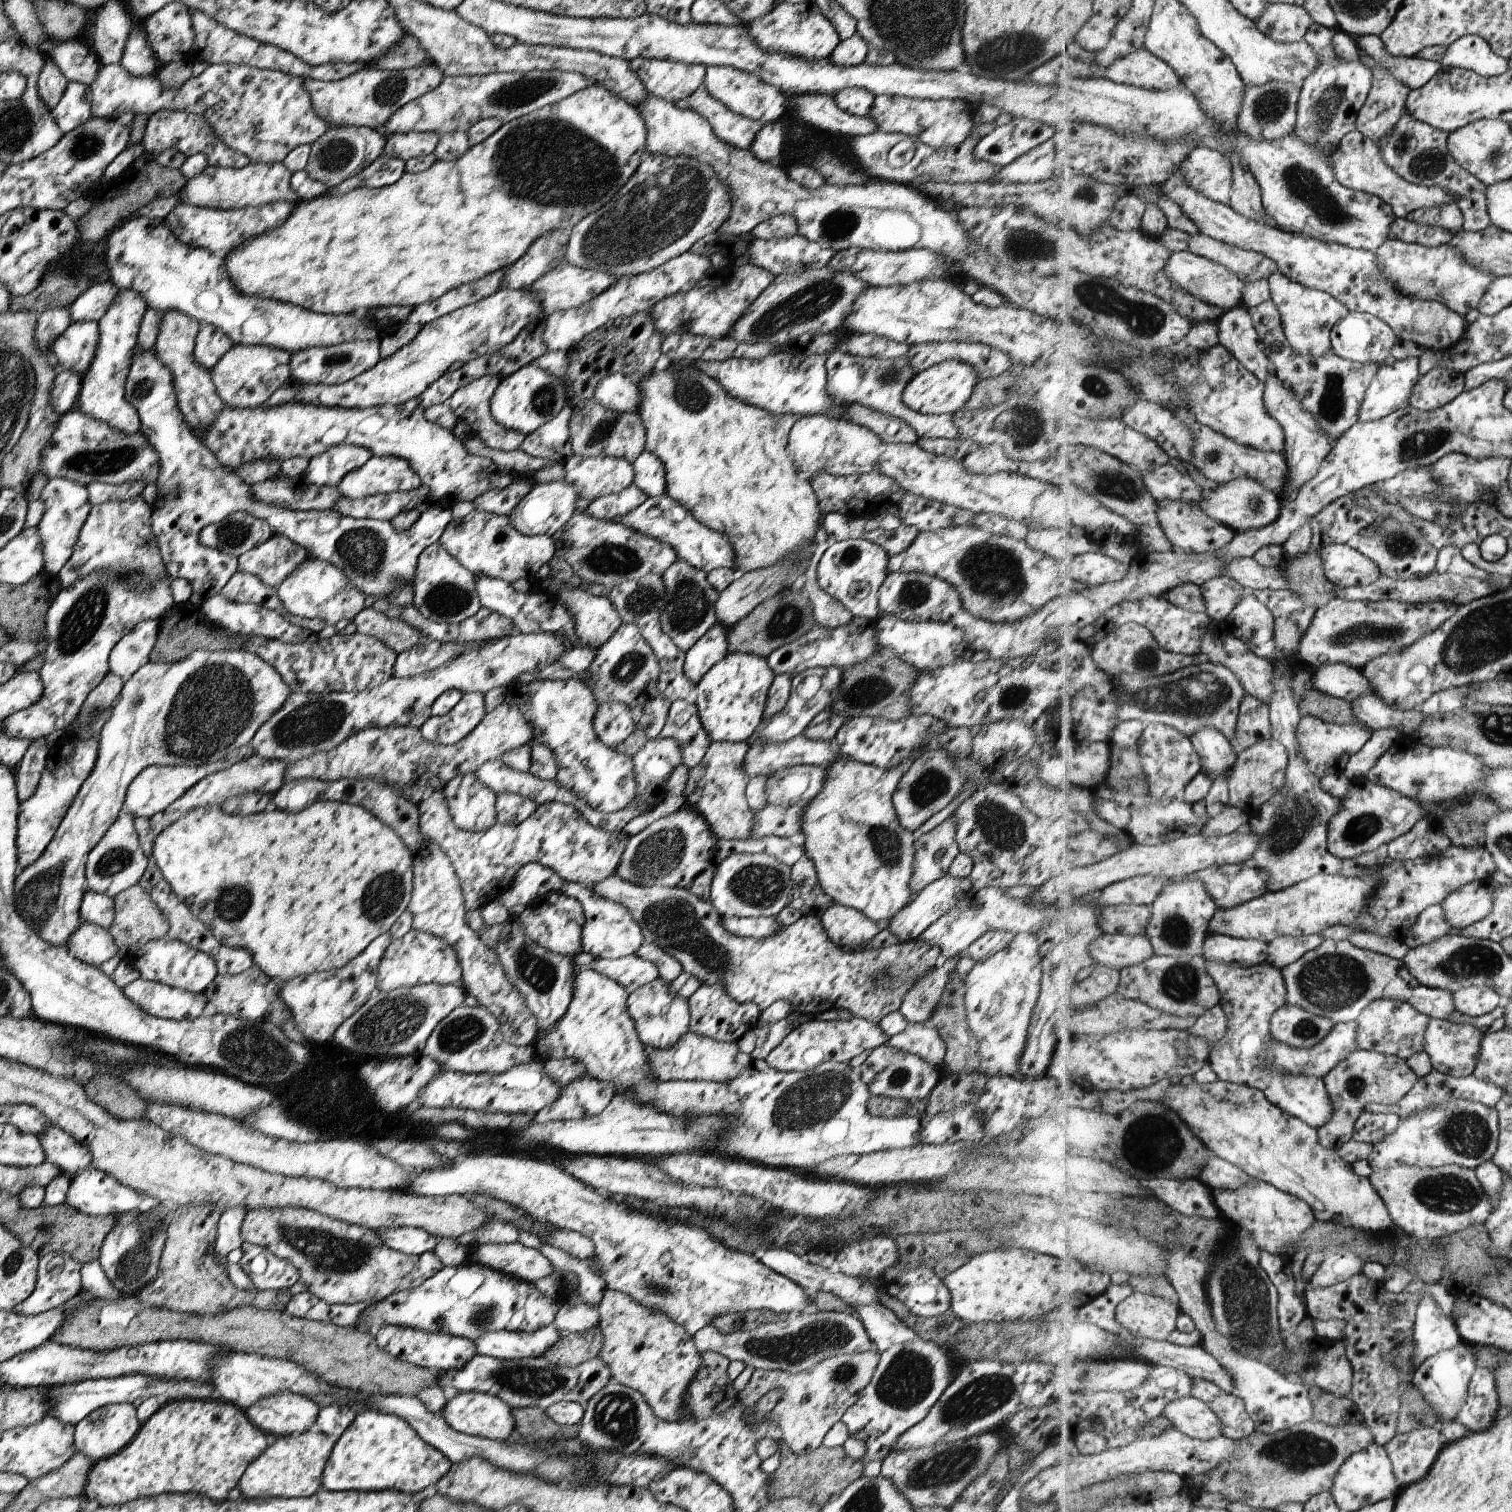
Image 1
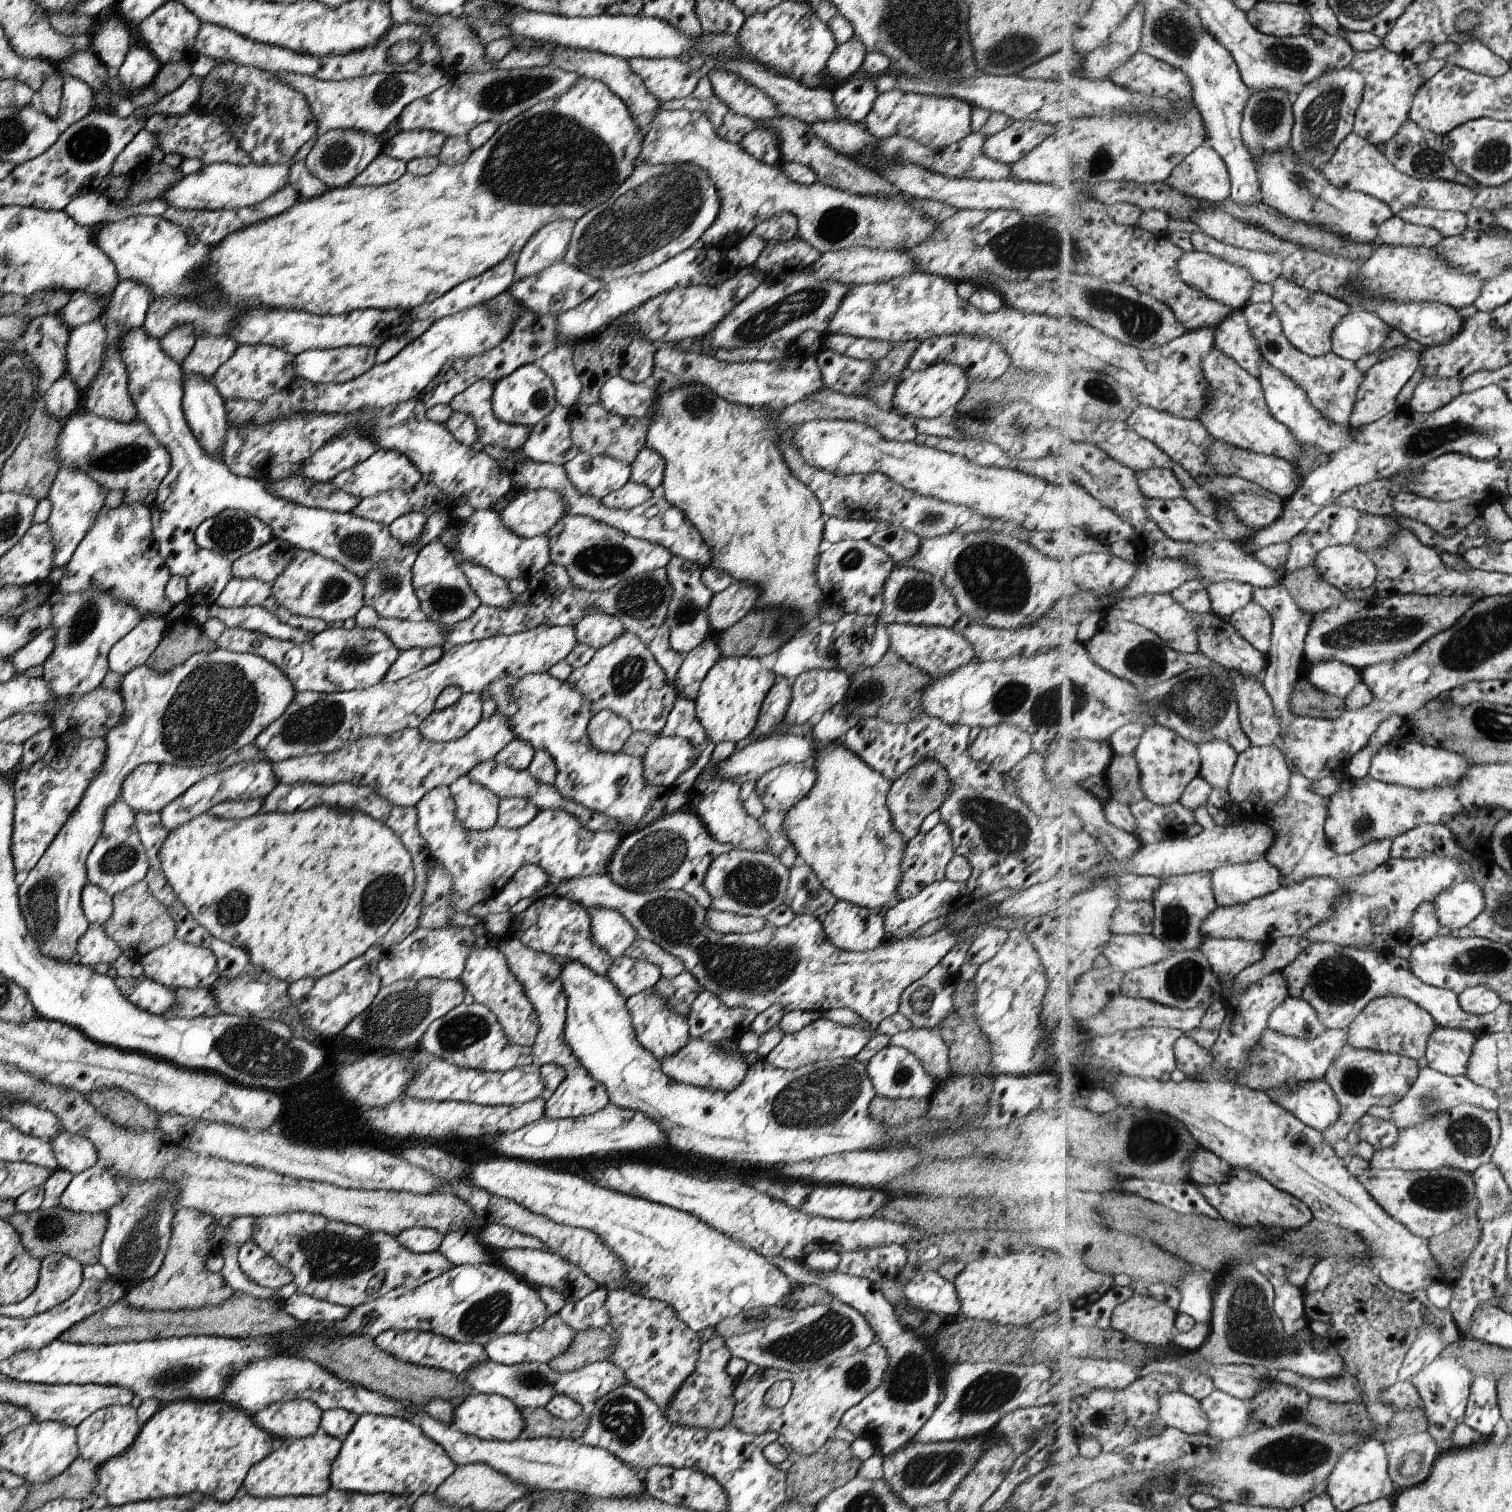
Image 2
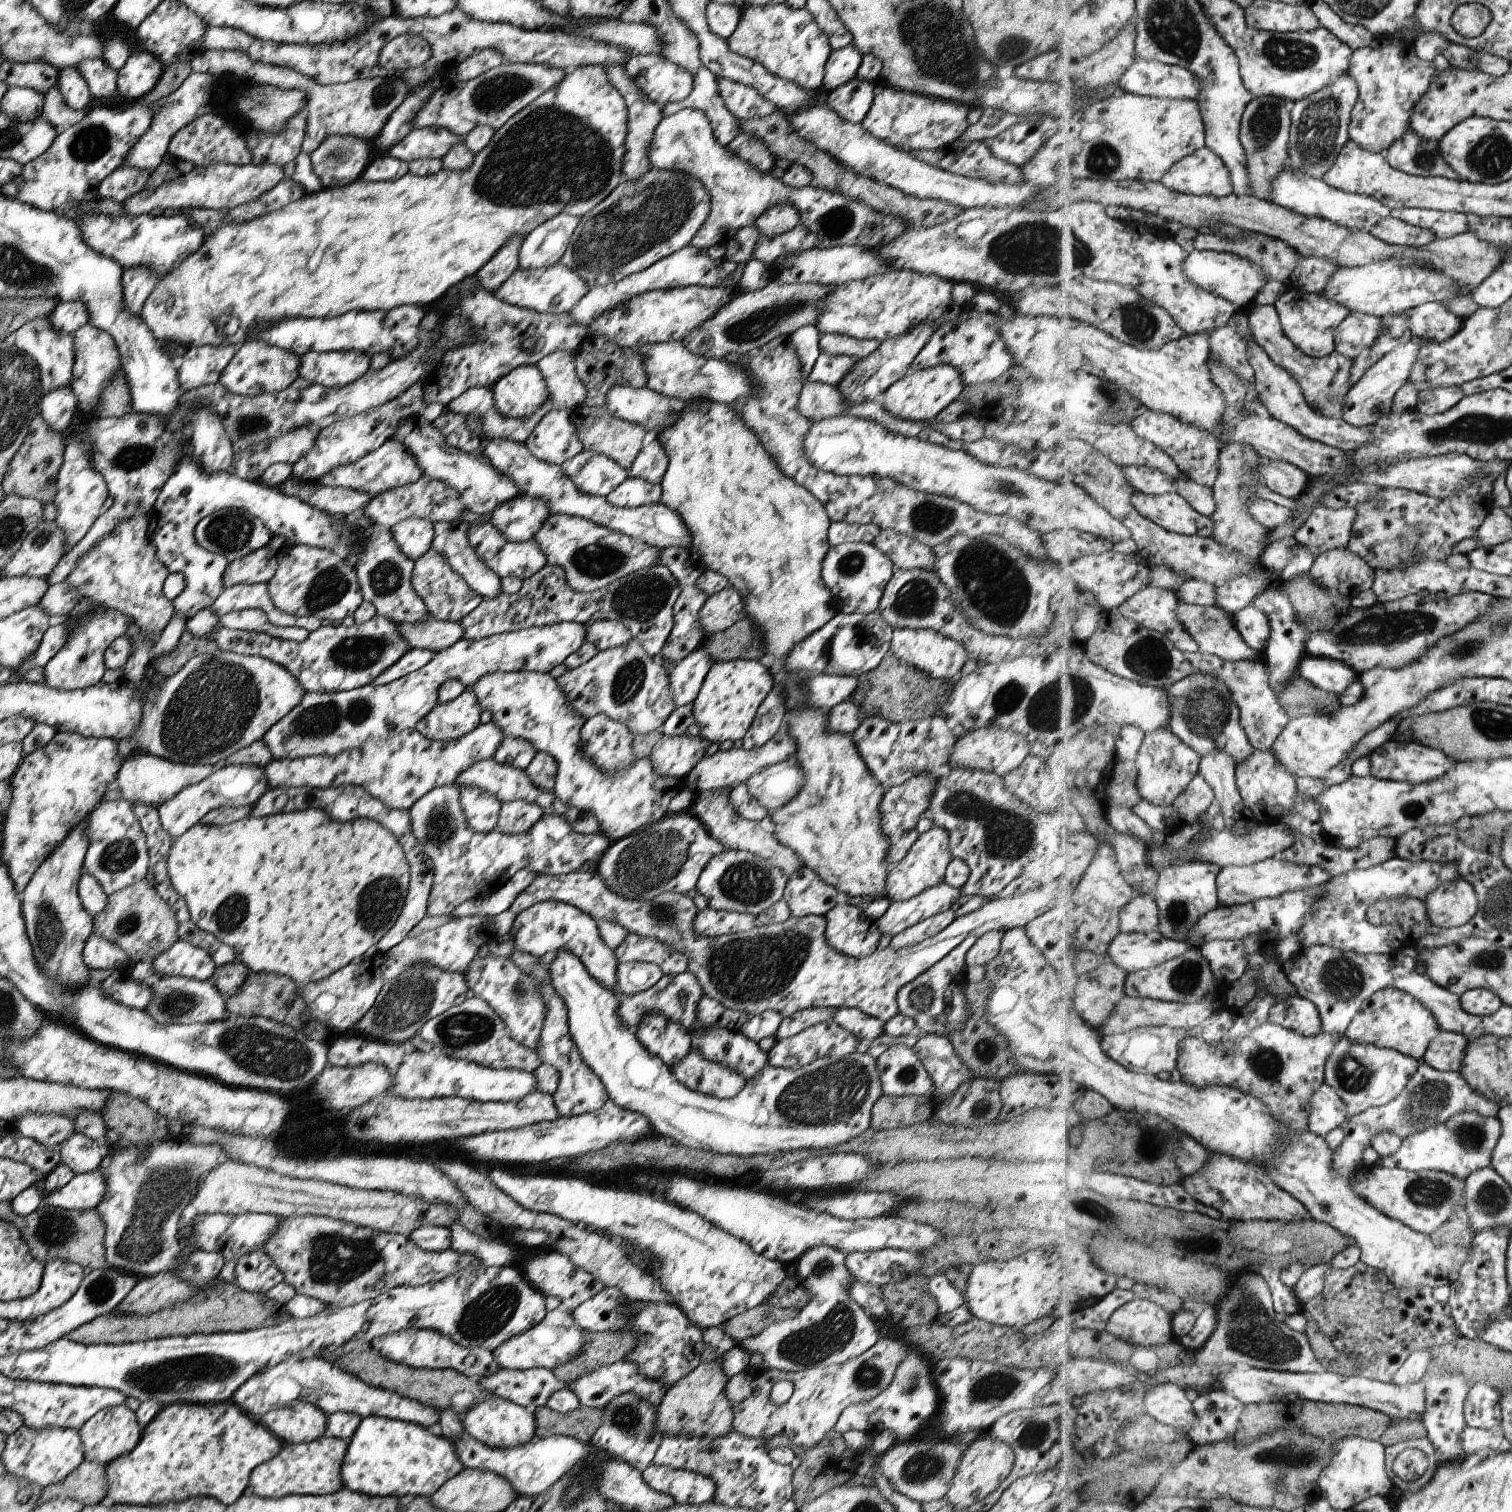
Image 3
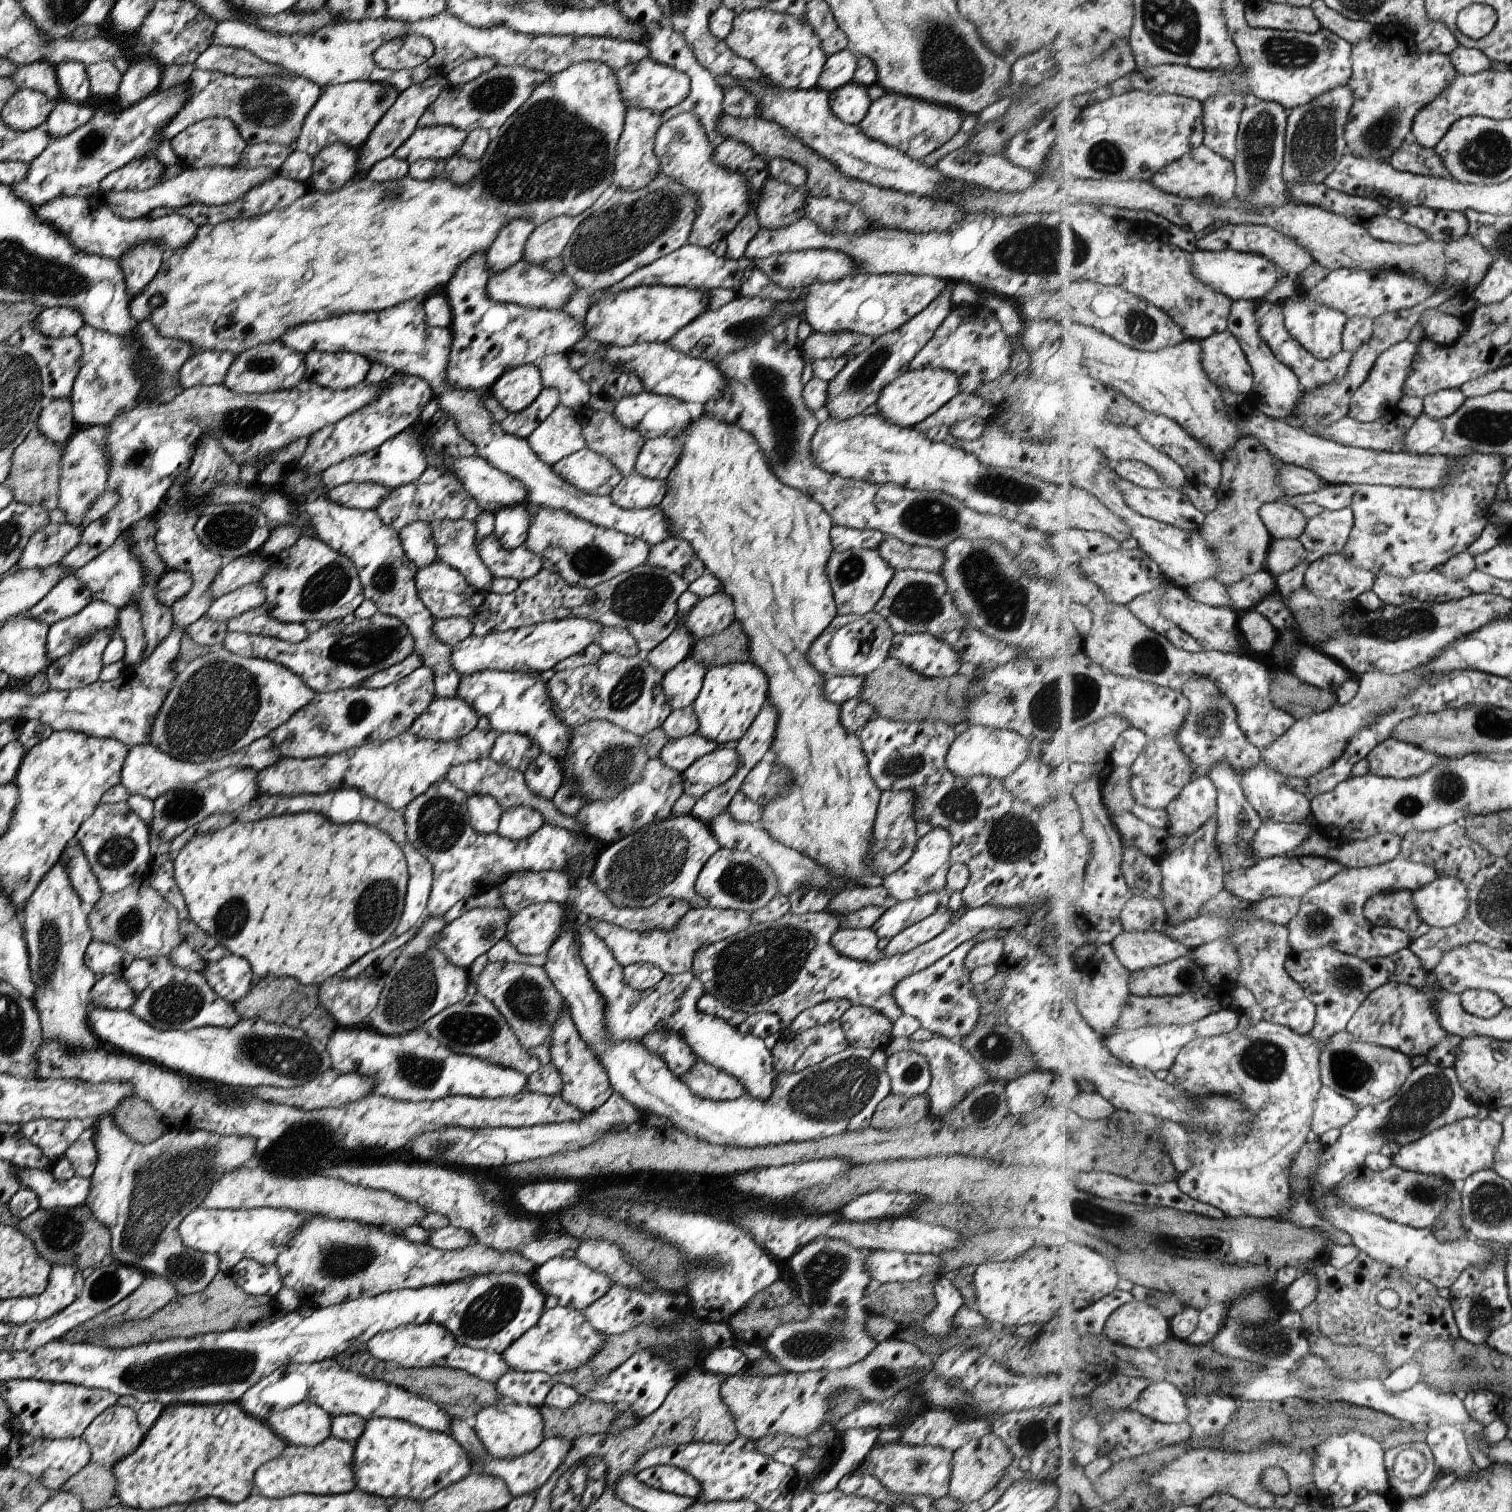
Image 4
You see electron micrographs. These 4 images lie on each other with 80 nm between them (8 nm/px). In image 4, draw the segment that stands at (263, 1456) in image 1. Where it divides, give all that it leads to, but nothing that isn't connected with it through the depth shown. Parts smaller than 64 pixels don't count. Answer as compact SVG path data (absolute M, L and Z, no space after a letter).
M328 1436L315 1447L287 1445L279 1457L259 1466L253 1475L254 1490L270 1499L288 1497L295 1493L312 1495L336 1495L348 1493L354 1488L352 1471L353 1449L345 1440L335 1440Z

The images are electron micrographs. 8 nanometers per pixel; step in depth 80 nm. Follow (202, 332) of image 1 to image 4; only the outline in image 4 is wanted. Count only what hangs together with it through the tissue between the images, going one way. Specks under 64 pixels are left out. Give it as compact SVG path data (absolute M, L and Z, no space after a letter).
M206 350L189 355L178 370L182 388L221 384L234 358L229 351Z

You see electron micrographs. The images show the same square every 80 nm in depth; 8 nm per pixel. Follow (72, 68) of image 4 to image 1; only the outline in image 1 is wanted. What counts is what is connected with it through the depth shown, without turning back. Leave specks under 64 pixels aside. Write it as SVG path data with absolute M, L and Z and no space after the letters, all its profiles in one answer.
M69 81L66 84L60 101L51 110L54 121L63 135L91 117L90 90L90 86L83 83Z

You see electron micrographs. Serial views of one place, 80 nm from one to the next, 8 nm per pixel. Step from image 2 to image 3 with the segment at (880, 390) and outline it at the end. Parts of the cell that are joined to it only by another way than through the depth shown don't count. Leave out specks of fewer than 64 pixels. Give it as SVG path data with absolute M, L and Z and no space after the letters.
M819 352L807 380L835 387L853 366L855 358L847 355L828 355Z

